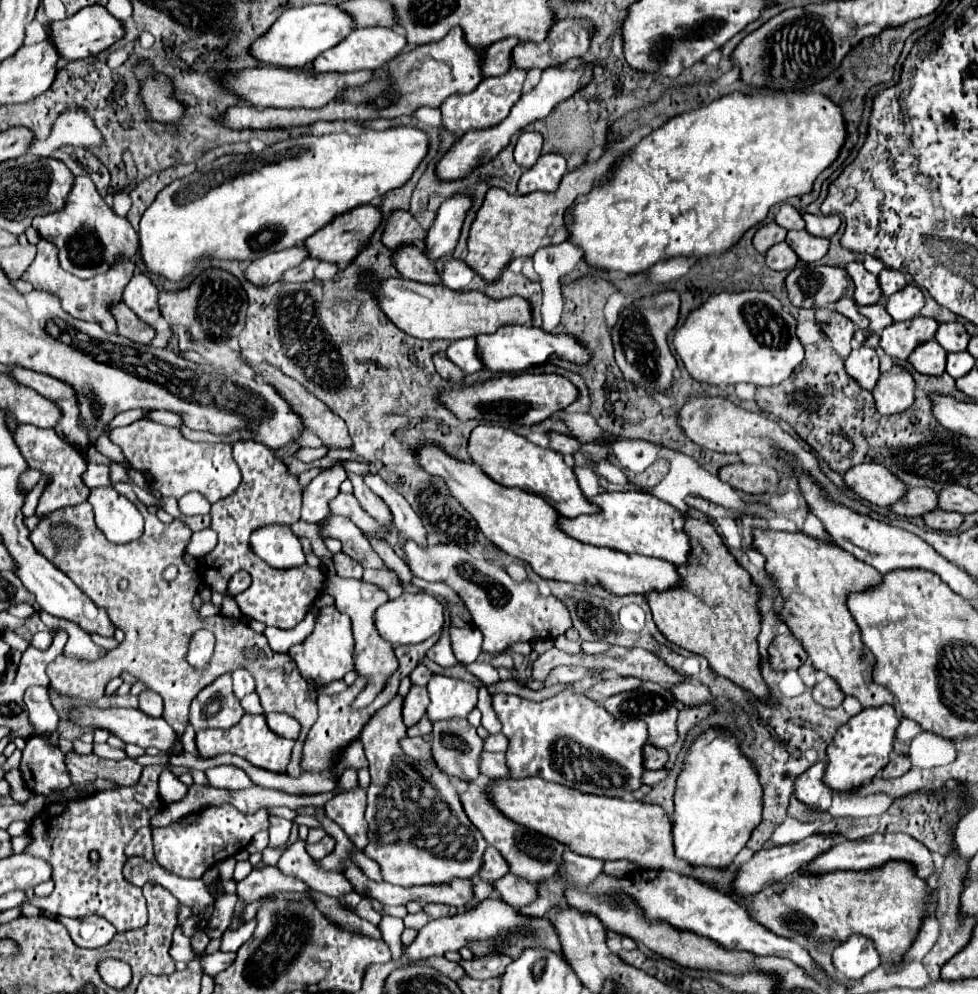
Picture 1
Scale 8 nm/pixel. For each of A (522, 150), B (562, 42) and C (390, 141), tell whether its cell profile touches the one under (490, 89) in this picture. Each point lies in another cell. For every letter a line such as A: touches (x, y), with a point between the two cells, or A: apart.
A: apart
B: touches (519, 68)
C: apart

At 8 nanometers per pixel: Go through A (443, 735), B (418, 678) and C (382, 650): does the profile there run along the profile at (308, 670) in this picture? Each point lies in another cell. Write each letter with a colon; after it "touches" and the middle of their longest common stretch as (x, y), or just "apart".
A: apart
B: apart
C: touches (350, 630)

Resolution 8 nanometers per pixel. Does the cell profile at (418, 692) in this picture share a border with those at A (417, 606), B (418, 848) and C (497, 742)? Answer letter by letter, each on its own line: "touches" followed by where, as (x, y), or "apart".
A: apart
B: touches (401, 714)
C: apart

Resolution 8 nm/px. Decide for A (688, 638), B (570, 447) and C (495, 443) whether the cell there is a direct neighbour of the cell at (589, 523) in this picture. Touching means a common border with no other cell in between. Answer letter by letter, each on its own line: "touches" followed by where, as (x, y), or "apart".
A: touches (688, 540)
B: apart
C: touches (583, 514)

